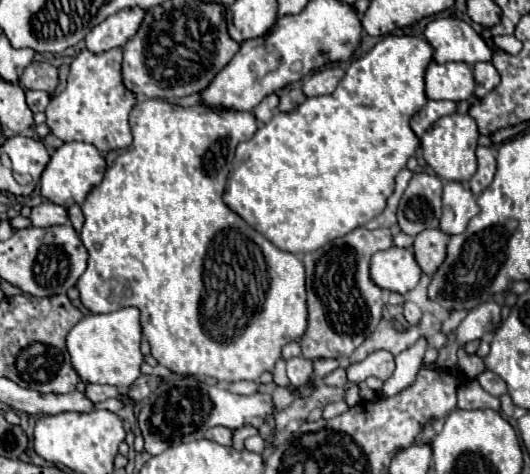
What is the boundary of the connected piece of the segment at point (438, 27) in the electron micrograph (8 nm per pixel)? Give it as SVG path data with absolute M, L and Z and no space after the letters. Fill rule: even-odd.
M435 18L425 28L425 38L433 46L433 60L465 62L469 66L477 62L491 62L495 50L465 22L459 18Z

